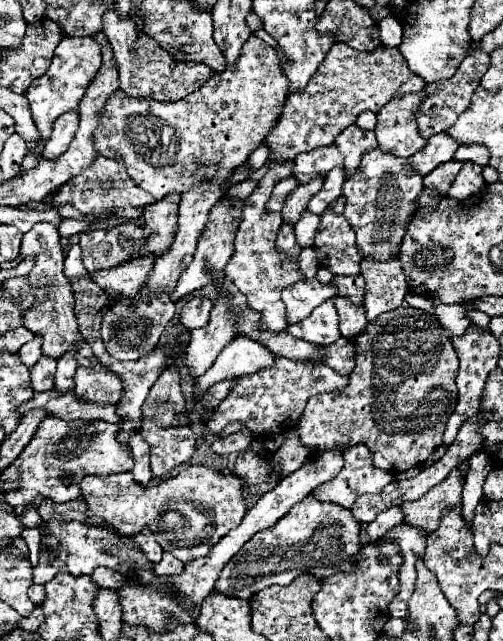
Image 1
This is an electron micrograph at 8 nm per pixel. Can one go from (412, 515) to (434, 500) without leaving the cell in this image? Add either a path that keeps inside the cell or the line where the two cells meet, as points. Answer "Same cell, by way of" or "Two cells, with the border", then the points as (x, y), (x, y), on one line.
Same cell, by way of (421, 504)

